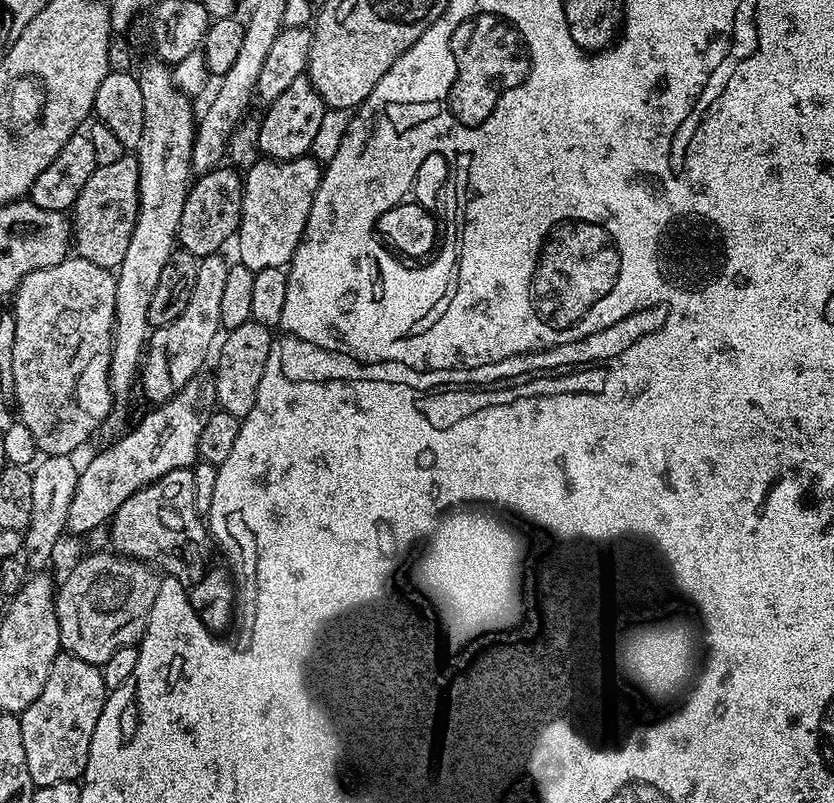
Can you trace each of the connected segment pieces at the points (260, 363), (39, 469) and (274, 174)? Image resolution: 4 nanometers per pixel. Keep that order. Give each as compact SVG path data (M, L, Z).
M253 319L237 328L227 329L226 335L218 344L220 357L216 360L216 372L214 371L216 403L223 411L243 418L250 414L250 410L254 410L254 398L258 398L258 382L262 382L262 370L266 370L273 339L273 329L262 326Z
M47 455L42 459L44 460L32 470L33 513L30 526L24 531L22 549L22 559L32 572L42 572L50 566L52 549L56 540L67 531L70 502L73 501L79 476L79 467L71 461L72 458L69 455Z
M311 155L293 160L260 158L253 168L243 173L239 263L255 273L267 268L284 268L292 263L294 250L308 225L310 206L314 206L314 194L320 185L321 175L321 161Z

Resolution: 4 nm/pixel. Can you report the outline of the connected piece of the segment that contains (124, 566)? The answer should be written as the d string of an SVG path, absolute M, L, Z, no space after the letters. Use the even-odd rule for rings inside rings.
M107 550L104 552L94 553L92 555L85 555L74 570L71 571L66 580L59 585L56 594L56 613L58 614L58 624L60 626L60 647L63 651L70 653L72 656L82 658L82 662L90 662L91 664L102 666L110 658L110 654L114 654L116 650L123 648L131 648L143 637L144 629L148 627L148 615L154 606L154 598L160 589L160 582L162 579L161 573L156 573L157 569L151 563L143 560L134 560L130 556L122 556L115 551Z

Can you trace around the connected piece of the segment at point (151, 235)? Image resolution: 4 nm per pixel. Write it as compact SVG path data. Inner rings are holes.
M155 58L144 69L138 72L140 78L140 85L142 86L142 102L146 106L146 126L142 126L142 142L134 150L136 160L140 164L140 206L138 208L138 214L136 215L136 225L134 230L130 234L130 246L126 246L126 258L122 258L120 267L115 273L116 277L116 317L114 318L114 330L112 331L112 353L110 354L110 390L112 391L112 398L115 406L110 410L110 414L104 419L104 423L101 424L99 435L101 437L108 436L107 438L116 438L125 431L126 425L124 423L128 420L128 395L132 392L132 387L138 384L138 373L142 368L142 361L144 358L144 349L148 343L148 337L150 335L150 325L148 323L148 315L150 314L150 302L154 299L154 289L158 287L158 277L162 275L162 266L166 266L166 262L170 258L172 252L177 251L178 241L176 238L176 231L178 230L178 222L182 222L182 206L186 202L188 197L188 190L190 187L190 181L194 176L194 169L192 167L192 147L194 146L194 138L196 137L196 125L198 123L197 113L192 113L193 101L189 97L185 96L183 92L177 88L176 83L172 80L172 68L169 67L163 59Z

